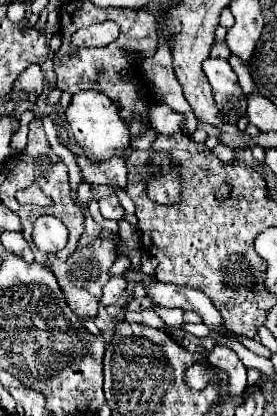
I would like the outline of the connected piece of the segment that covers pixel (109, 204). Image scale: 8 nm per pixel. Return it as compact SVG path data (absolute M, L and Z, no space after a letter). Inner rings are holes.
M104 197L98 201L100 212L106 219L119 221L125 216L125 210L116 197Z

